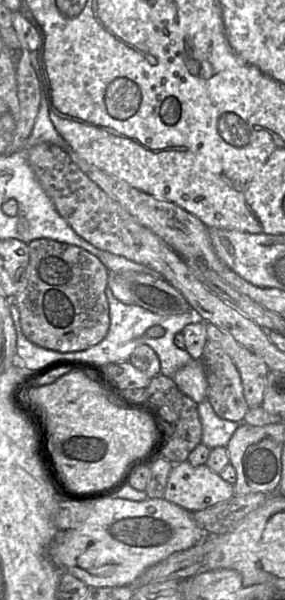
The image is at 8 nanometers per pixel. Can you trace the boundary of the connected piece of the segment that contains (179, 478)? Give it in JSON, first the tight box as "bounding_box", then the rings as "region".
{"bounding_box":[164,460,234,512],"region":[[[186,460],[174,464],[164,499],[189,512],[196,512],[226,501],[234,494],[234,486],[206,464],[193,466]]]}

